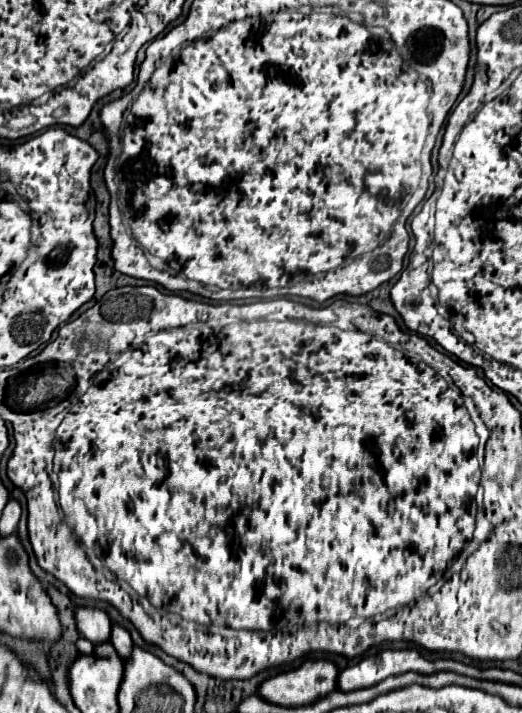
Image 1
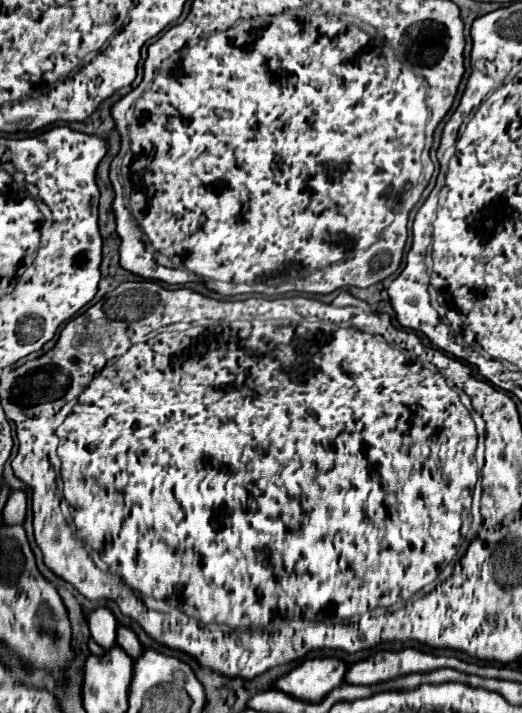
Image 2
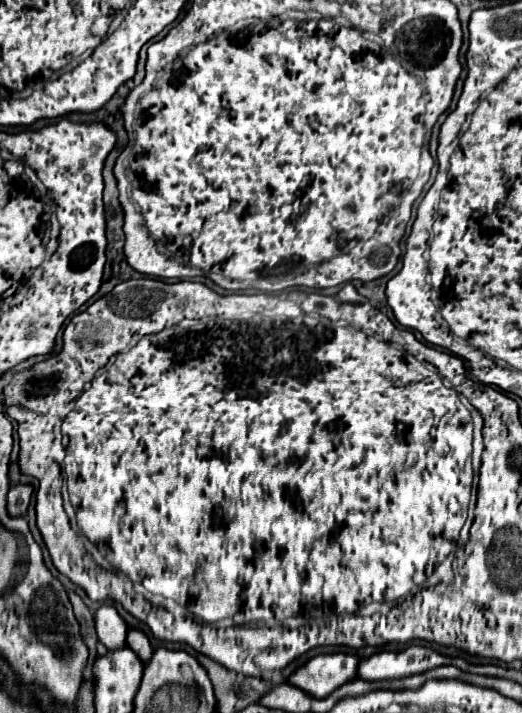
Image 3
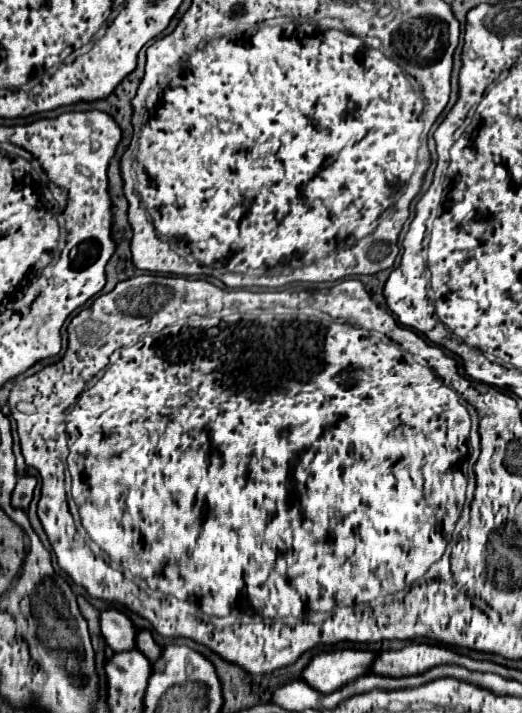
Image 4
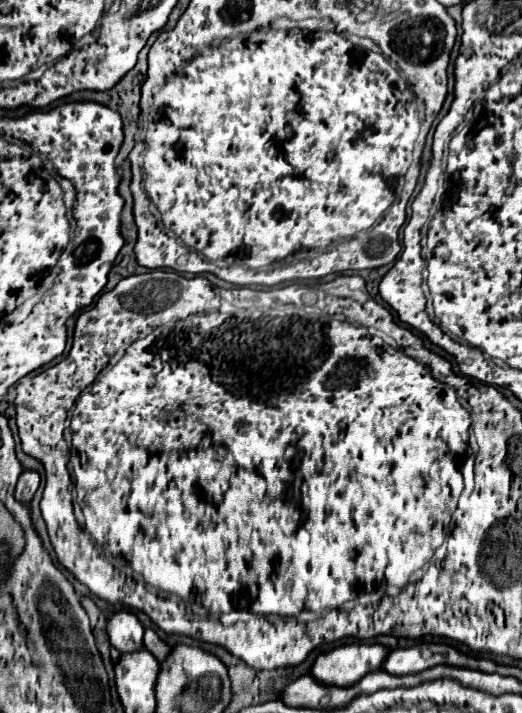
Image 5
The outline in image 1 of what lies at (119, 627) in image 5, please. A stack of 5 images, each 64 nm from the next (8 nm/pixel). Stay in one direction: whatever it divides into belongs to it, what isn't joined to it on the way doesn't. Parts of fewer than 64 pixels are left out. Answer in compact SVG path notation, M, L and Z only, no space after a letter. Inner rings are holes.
M76 608L76 630L92 644L102 644L110 638L110 618L98 608Z

